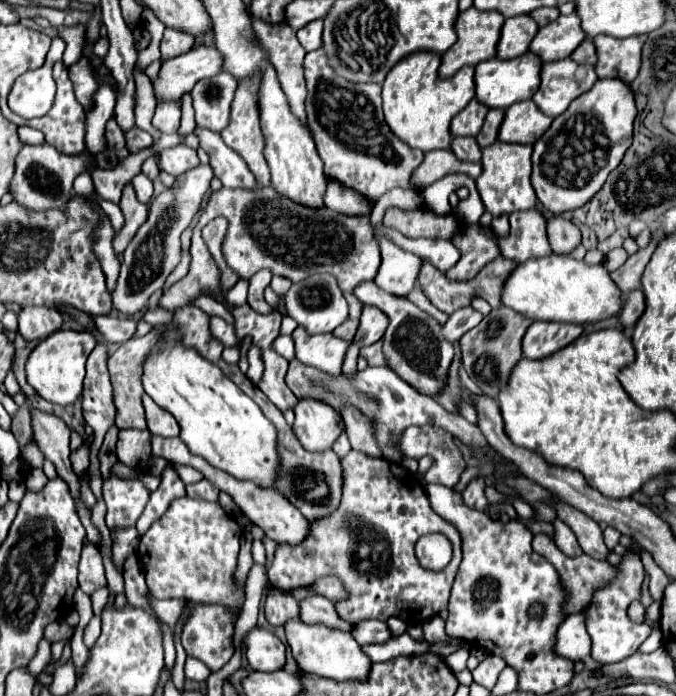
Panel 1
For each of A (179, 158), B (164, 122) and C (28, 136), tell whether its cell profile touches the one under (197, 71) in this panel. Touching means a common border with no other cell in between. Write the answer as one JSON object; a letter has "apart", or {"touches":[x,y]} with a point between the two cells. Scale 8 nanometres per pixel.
{"A":"apart","B":{"touches":[168,99]},"C":"apart"}

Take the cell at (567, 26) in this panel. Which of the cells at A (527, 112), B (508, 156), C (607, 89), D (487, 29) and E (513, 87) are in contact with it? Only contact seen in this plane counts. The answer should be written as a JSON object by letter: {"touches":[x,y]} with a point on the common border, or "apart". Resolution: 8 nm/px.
{"A":"apart","B":"apart","C":"apart","D":"apart","E":{"touches":[536,56]}}

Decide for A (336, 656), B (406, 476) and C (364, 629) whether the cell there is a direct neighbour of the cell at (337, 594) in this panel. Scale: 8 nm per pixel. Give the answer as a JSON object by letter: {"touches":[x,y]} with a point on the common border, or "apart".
{"A":"apart","B":{"touches":[322,577]},"C":"apart"}

